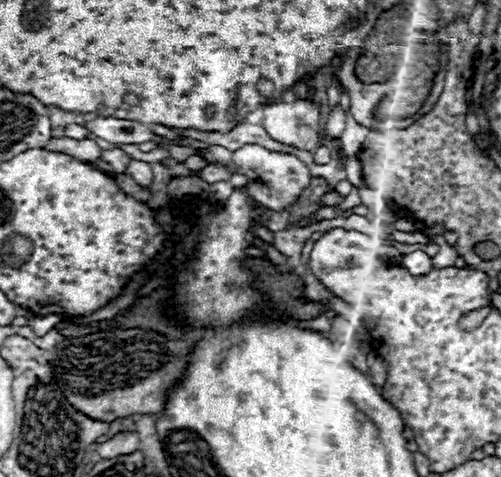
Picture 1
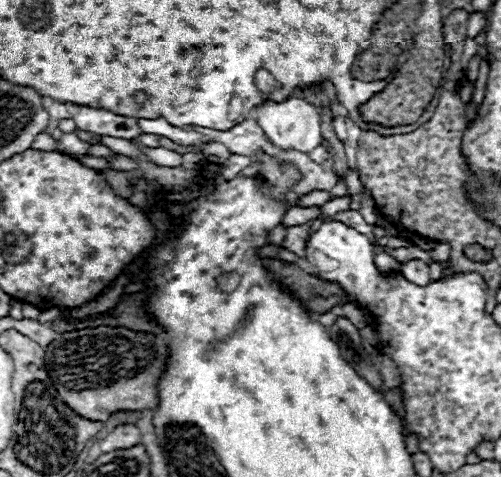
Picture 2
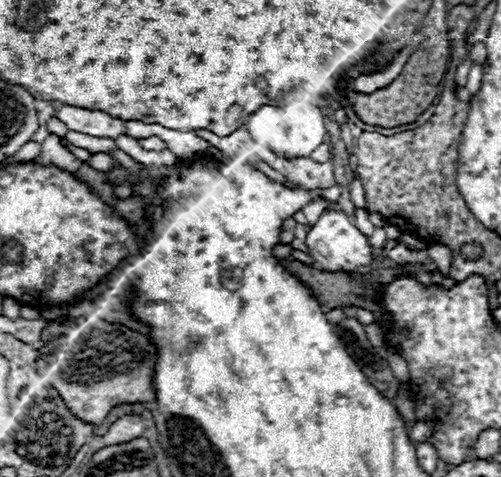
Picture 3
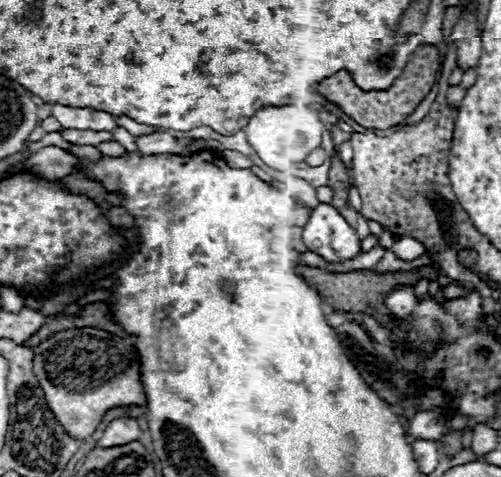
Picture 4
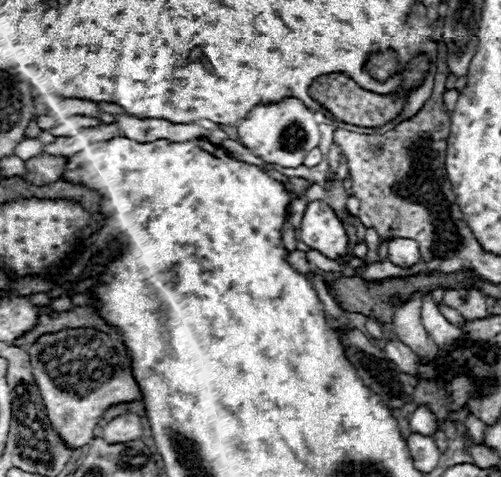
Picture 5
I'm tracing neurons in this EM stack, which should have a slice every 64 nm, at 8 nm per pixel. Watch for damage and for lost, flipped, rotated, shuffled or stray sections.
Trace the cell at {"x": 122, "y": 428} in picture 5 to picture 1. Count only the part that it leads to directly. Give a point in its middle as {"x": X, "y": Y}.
{"x": 125, "y": 443}

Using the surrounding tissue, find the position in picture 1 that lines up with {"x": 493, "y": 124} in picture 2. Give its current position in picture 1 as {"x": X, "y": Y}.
{"x": 494, "y": 121}

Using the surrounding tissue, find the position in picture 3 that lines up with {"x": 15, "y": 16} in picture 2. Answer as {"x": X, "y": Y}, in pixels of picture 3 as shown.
{"x": 12, "y": 20}

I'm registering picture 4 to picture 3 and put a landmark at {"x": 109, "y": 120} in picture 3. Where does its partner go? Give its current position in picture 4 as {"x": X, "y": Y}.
{"x": 112, "y": 120}

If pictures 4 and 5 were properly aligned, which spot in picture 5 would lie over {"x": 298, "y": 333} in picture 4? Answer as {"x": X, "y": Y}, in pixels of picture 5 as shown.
{"x": 296, "y": 332}

